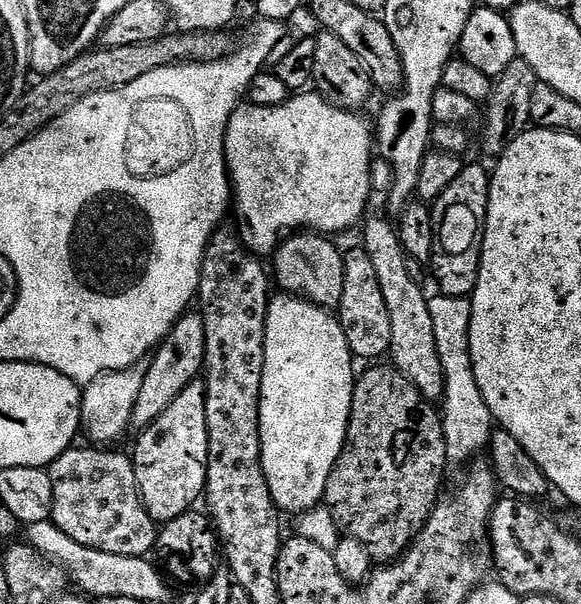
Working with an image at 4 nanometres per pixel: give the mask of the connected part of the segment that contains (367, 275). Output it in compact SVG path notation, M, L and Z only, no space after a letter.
M347 248L342 258L344 291L336 307L336 316L355 358L362 360L363 357L366 363L374 363L389 354L392 319L388 315L388 303L384 303L384 291L380 291L380 278L376 276L376 267L372 267L372 259L368 259L365 248L357 248Z

